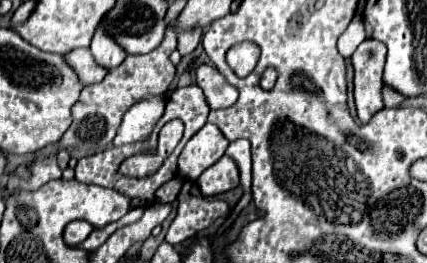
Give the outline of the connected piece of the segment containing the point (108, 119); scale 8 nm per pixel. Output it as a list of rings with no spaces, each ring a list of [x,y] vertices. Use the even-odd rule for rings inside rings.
[[[169,25],[167,35],[163,39],[163,43],[153,49],[147,55],[127,55],[123,59],[123,63],[115,69],[111,69],[107,73],[107,77],[101,83],[93,83],[87,85],[81,91],[79,101],[73,105],[73,123],[67,129],[67,133],[63,135],[63,139],[47,149],[41,151],[41,159],[47,157],[47,151],[53,151],[55,147],[77,147],[77,149],[85,149],[87,153],[97,153],[103,151],[107,145],[111,145],[123,113],[135,105],[141,97],[145,95],[165,95],[175,79],[175,65],[169,61],[169,55],[177,49],[177,35],[173,25]]]

